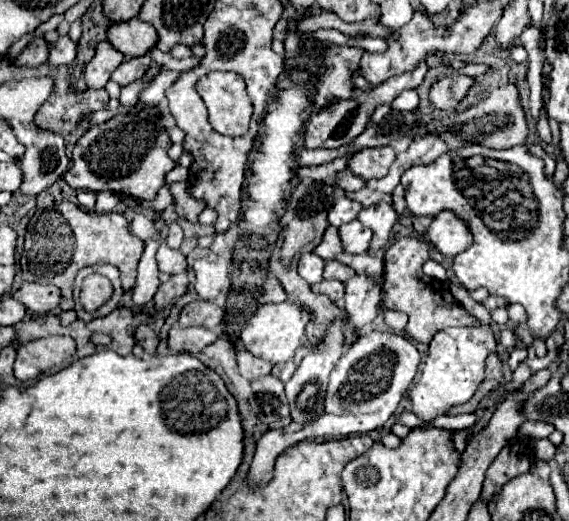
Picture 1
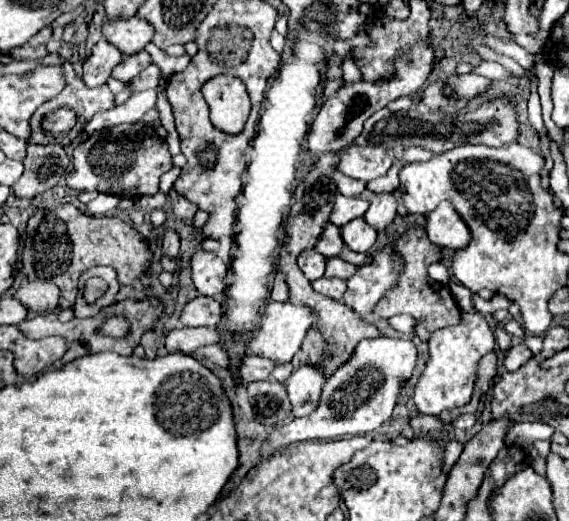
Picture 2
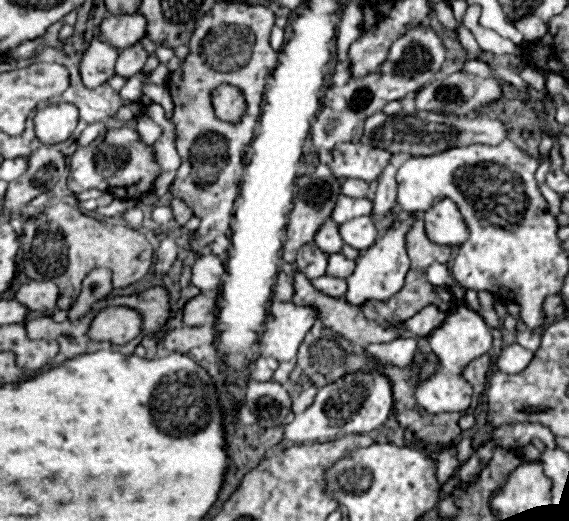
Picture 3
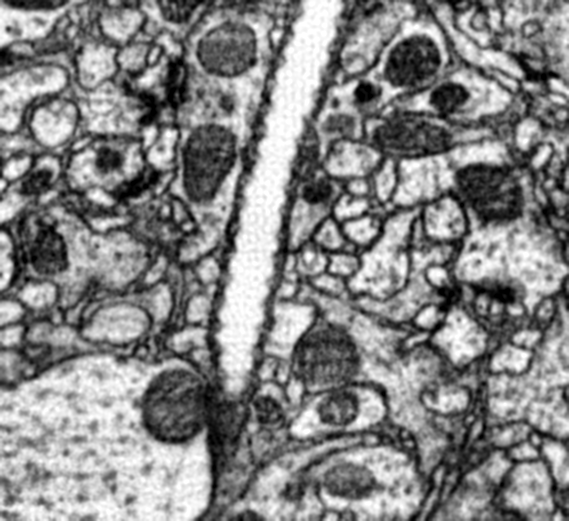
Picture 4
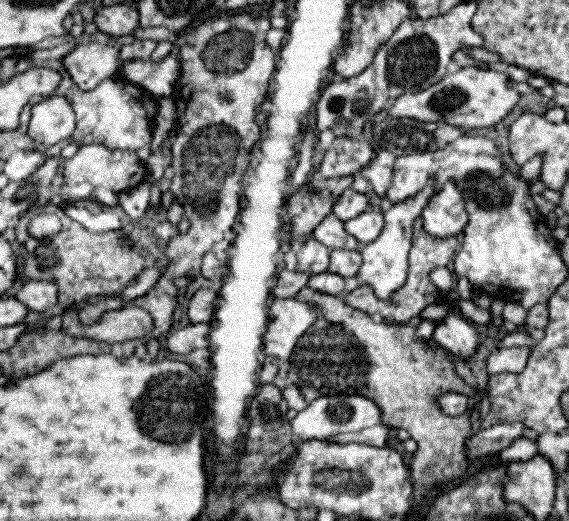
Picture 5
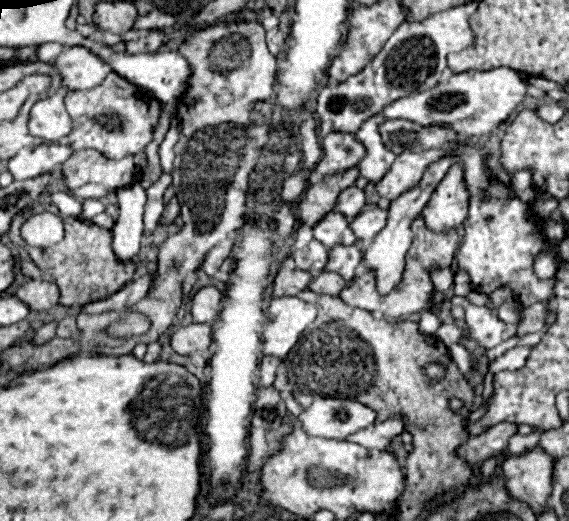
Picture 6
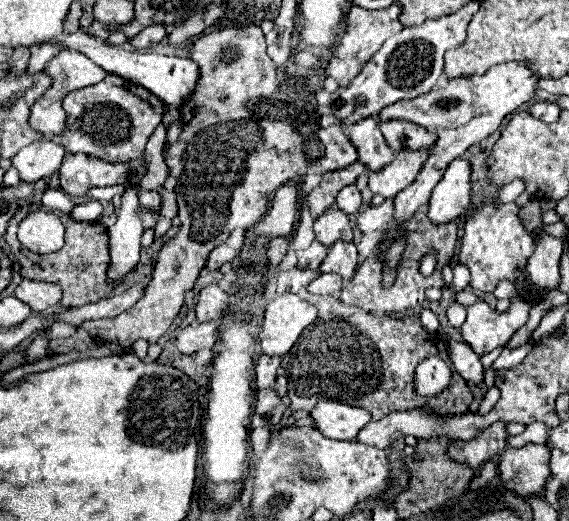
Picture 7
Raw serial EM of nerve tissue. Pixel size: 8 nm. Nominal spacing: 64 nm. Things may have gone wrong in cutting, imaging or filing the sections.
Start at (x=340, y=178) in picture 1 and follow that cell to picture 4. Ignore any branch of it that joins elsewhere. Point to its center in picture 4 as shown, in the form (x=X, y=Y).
(x=360, y=187)

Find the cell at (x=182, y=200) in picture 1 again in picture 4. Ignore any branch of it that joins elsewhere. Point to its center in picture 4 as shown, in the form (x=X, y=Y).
(x=180, y=214)

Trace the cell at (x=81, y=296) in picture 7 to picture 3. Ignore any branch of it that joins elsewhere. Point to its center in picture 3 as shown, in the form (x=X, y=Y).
(x=92, y=244)

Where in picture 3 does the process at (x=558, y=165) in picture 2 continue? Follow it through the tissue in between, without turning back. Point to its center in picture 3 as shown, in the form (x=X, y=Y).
(x=558, y=180)

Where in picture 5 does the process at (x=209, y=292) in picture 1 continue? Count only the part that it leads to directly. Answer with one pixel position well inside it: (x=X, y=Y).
(x=210, y=264)

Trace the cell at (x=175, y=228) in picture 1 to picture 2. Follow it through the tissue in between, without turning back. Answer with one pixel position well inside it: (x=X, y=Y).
(x=171, y=243)

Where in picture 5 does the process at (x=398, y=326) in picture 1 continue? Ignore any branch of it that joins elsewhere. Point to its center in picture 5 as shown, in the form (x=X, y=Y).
(x=436, y=313)

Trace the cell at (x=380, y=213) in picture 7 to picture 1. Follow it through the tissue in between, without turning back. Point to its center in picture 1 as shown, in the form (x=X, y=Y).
(x=356, y=237)

